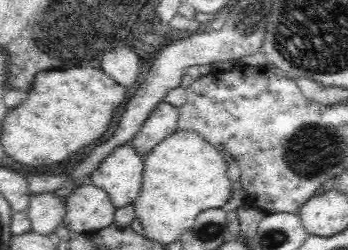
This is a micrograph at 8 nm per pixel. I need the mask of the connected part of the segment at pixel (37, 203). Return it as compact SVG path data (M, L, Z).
M54 192L38 193L31 197L27 211L32 218L32 230L53 233L54 228L64 221L67 203Z

